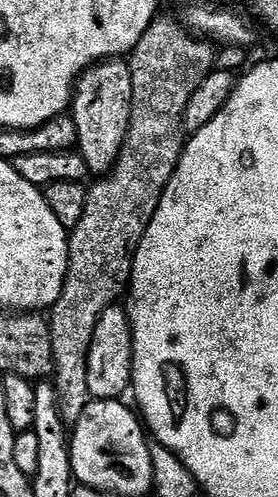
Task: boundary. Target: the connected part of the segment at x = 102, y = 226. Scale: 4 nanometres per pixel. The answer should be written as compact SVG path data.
M164 16L154 18L153 23L147 28L147 32L143 32L139 44L128 55L127 61L131 68L131 84L133 85L133 107L131 108L129 131L125 137L123 148L119 152L119 160L113 165L113 169L108 174L98 177L94 181L97 182L94 186L90 185L88 187L87 208L83 208L83 216L79 219L79 224L75 224L75 228L69 234L69 267L67 268L67 276L63 284L63 292L59 296L59 300L51 307L47 314L49 331L51 332L51 346L53 348L51 382L52 385L57 387L57 396L61 403L61 419L67 424L77 423L79 416L83 416L83 412L89 406L91 399L89 389L87 388L87 352L91 352L91 336L95 336L95 324L99 324L99 316L103 316L103 312L107 307L114 305L120 299L117 297L120 294L122 297L128 291L129 277L133 274L133 258L137 255L139 244L143 240L143 236L147 232L147 228L151 224L155 212L159 208L159 200L163 196L163 192L167 188L167 184L171 180L175 168L179 164L181 152L185 148L187 135L185 133L185 125L183 124L183 112L187 112L187 100L191 100L191 96L195 96L195 88L199 88L199 84L203 84L203 80L207 80L207 76L215 69L216 60L217 50L212 41L195 34L190 34L176 17L164 18Z

